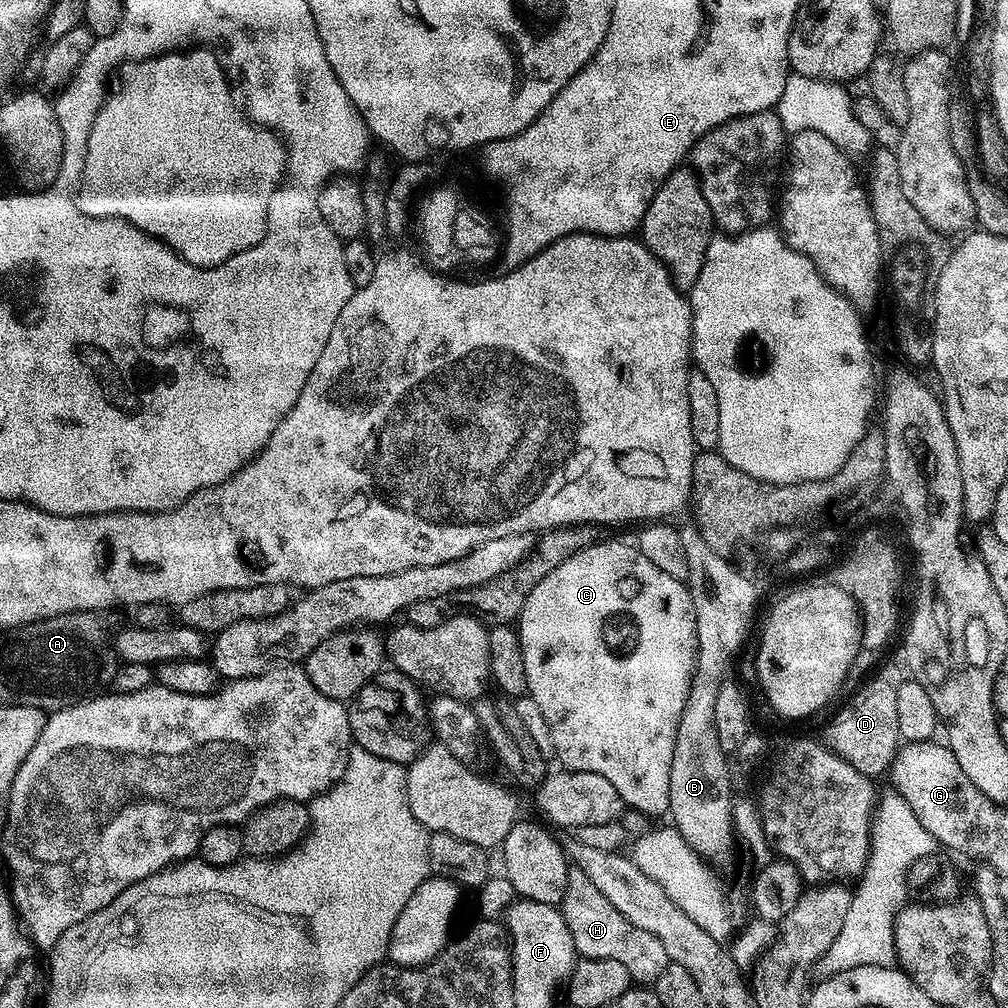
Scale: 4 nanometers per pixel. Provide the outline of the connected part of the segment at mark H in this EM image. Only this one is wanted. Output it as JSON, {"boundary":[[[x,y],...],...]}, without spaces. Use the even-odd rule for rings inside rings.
{"boundary":[[[572,868],[568,874],[564,902],[562,905],[564,921],[570,930],[570,938],[574,938],[577,953],[583,958],[614,958],[614,962],[622,962],[626,970],[630,970],[633,981],[641,985],[651,985],[666,970],[669,964],[668,955],[662,942],[654,934],[646,934],[646,930],[638,930],[610,901],[594,887],[594,882],[582,874],[582,870]]]}

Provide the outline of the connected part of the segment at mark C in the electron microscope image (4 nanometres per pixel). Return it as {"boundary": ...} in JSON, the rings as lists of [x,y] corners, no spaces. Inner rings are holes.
{"boundary":[[[608,540],[605,544],[597,542],[574,554],[574,558],[566,558],[558,570],[550,570],[550,574],[546,574],[546,578],[542,578],[542,582],[530,590],[524,608],[520,611],[518,631],[526,662],[527,695],[538,702],[538,707],[546,717],[546,726],[550,726],[555,759],[560,759],[564,763],[561,765],[570,772],[602,774],[602,778],[608,779],[616,788],[628,808],[637,808],[653,818],[663,817],[668,811],[670,758],[674,754],[674,738],[691,688],[692,673],[696,668],[696,616],[687,583],[670,578],[670,574],[658,570],[658,566],[654,566],[654,562],[650,562],[650,558],[646,558],[646,554],[642,554],[635,543],[623,544],[620,540]]]}

